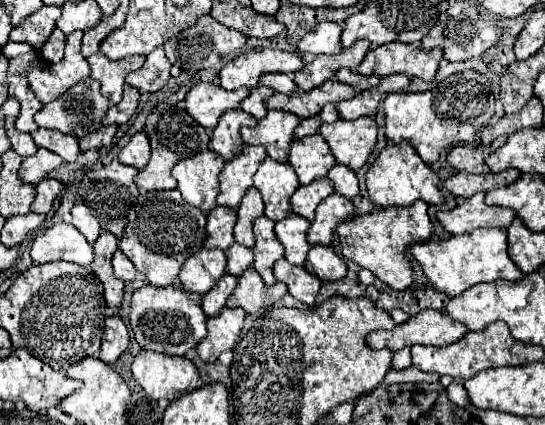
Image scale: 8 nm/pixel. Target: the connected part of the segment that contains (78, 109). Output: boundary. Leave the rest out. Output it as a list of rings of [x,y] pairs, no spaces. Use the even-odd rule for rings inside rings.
[[[87,78],[83,82],[79,82],[77,86],[73,86],[71,90],[67,90],[63,96],[59,96],[57,100],[45,104],[37,114],[35,114],[35,122],[41,128],[53,128],[77,138],[83,138],[85,134],[91,134],[95,130],[99,130],[103,116],[109,110],[109,100],[101,94],[101,86],[99,82],[95,82],[93,78]]]

